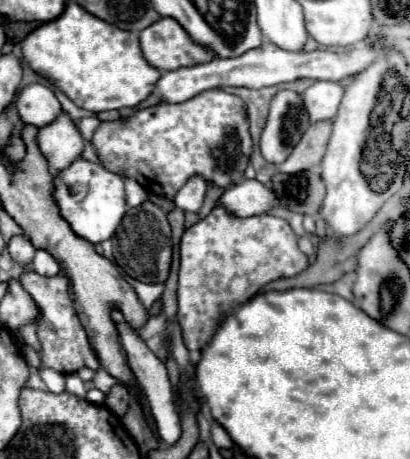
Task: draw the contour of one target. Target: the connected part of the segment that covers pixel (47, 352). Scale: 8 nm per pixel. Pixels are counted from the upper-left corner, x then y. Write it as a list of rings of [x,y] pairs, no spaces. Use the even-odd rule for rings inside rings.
[[[25,272],[21,278],[25,278],[25,290],[35,298],[39,310],[41,310],[41,322],[37,322],[39,328],[39,340],[41,340],[41,360],[45,368],[53,368],[61,374],[73,374],[79,368],[87,366],[91,370],[99,368],[99,360],[89,346],[85,328],[79,322],[79,316],[73,308],[73,300],[69,296],[69,280],[65,276],[53,276],[45,278],[37,272]]]

